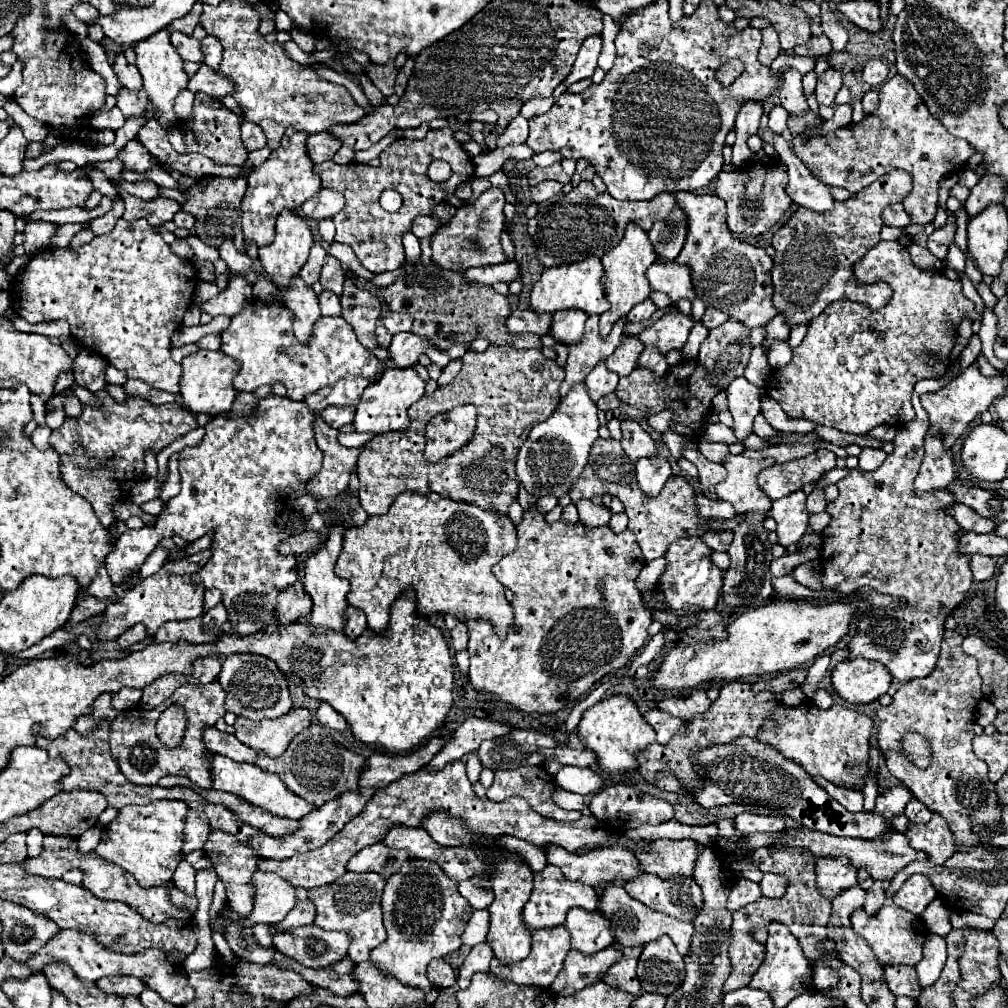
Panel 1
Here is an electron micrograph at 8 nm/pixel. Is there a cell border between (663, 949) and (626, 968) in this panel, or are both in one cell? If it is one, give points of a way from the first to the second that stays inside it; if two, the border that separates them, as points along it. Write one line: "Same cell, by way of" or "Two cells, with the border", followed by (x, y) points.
Two cells, with the border (643, 947), (642, 953), (640, 954), (637, 963), (637, 977), (640, 981), (643, 992)

